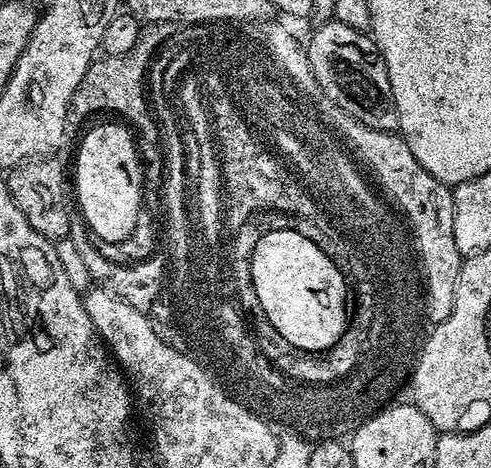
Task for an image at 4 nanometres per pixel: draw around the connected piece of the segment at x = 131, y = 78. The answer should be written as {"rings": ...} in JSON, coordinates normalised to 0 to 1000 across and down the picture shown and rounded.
{"rings":[[[318,49],[301,56],[285,73],[279,96],[271,96],[271,105],[263,105],[263,113],[210,118],[196,124],[181,139],[173,165],[165,165],[165,182],[157,182],[153,203],[145,212],[145,237],[161,246],[185,246],[191,237],[236,237],[238,244],[253,246],[261,254],[257,261],[283,288],[308,284],[308,261],[301,261],[299,239],[291,231],[291,209],[285,201],[291,139],[297,135],[299,120],[308,115],[308,105],[330,103],[342,90],[338,83],[354,66],[360,66],[354,49]]]}

